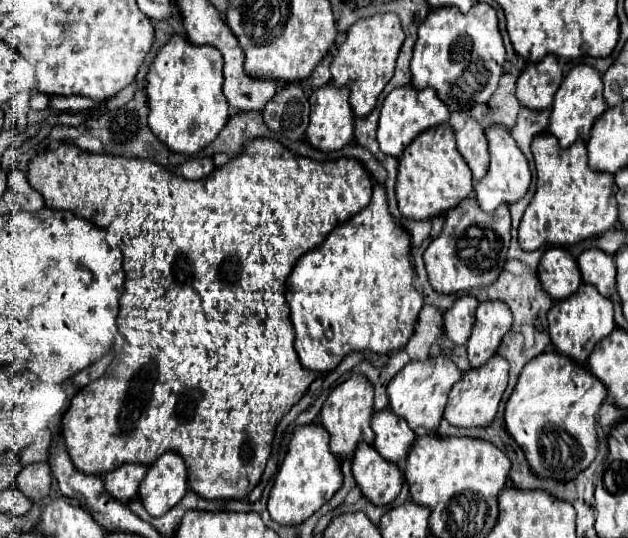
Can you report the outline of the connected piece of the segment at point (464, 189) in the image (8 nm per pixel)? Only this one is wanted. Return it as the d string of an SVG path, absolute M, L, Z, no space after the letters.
M441 124L419 134L399 158L399 174L397 174L397 204L399 212L405 218L425 220L439 214L445 214L457 202L465 200L473 194L471 170L461 158L455 146L455 132L449 124Z

